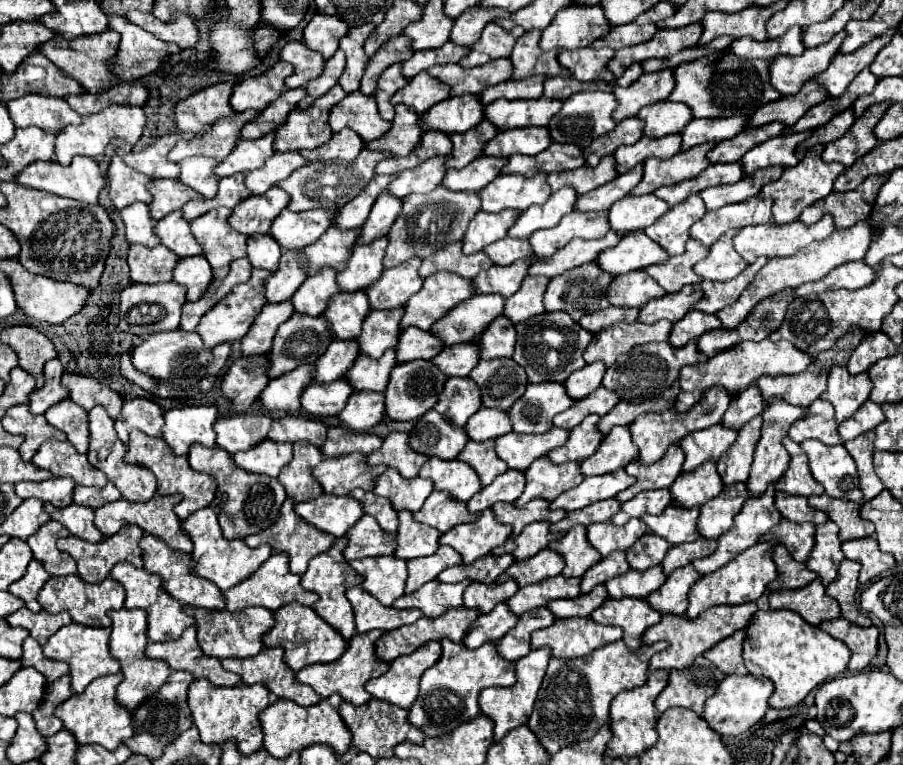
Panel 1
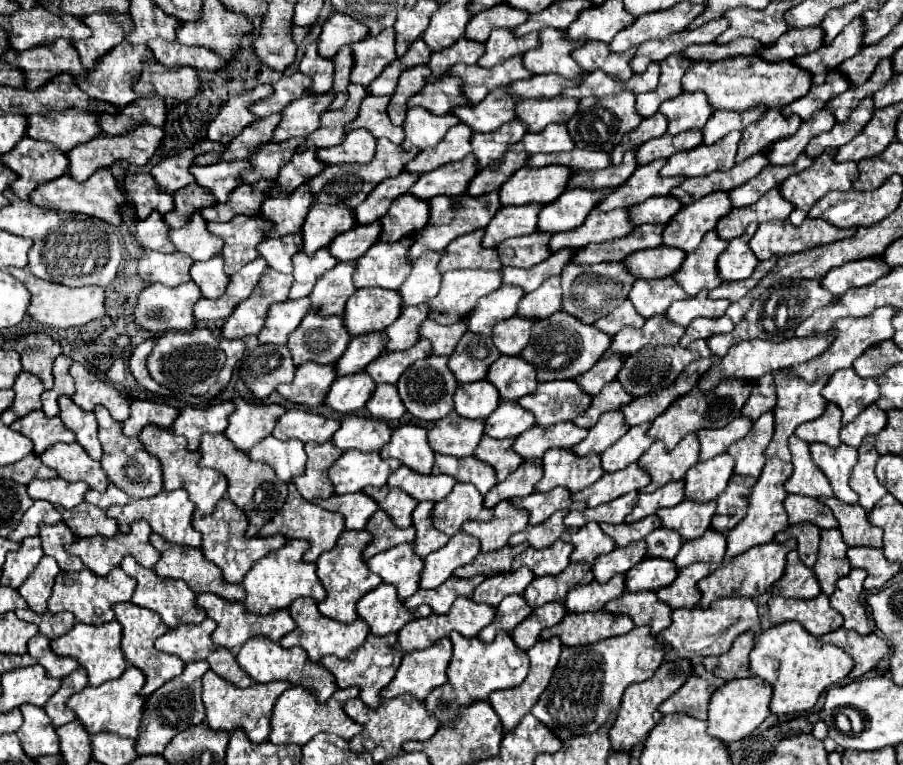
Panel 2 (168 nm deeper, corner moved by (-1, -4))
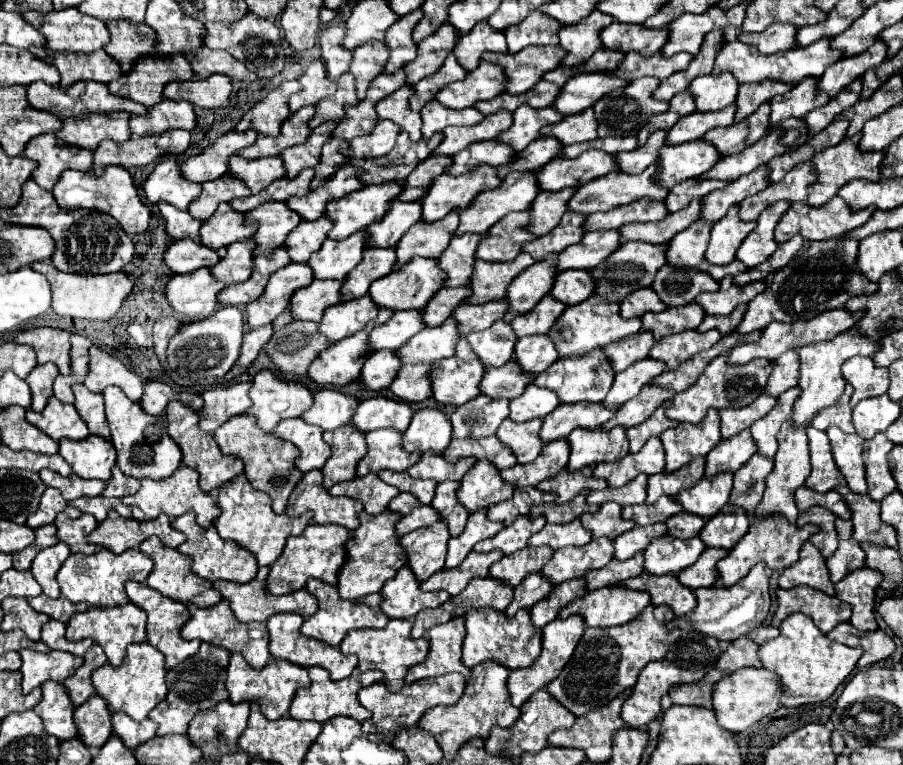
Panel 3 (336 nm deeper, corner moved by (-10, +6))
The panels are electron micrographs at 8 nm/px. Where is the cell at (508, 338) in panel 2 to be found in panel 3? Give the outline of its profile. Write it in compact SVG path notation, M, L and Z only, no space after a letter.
M544 296L536 308L532 308L528 314L522 314L510 322L514 334L518 338L522 336L536 336L536 334L546 334L554 320L562 314L566 306L562 302L556 302L552 296Z

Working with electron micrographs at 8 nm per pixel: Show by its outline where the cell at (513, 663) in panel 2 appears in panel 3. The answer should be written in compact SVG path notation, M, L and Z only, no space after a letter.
M492 608L468 610L464 616L464 622L466 622L466 638L462 646L462 664L468 666L470 670L476 664L482 664L488 660L498 662L508 670L520 670L520 668L532 666L532 662L536 662L536 658L540 656L542 632L532 628L530 614L526 610L516 612L516 616L512 616L510 620L506 616L502 620L502 612L496 612Z

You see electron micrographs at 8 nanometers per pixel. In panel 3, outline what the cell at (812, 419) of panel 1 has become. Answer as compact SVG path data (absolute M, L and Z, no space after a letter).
M846 386L846 392L842 394L842 398L834 404L834 406L828 406L824 410L820 410L814 420L812 420L812 426L816 426L816 430L826 430L830 426L836 426L840 428L842 432L846 434L852 434L854 432L854 426L852 426L852 420L850 420L850 396L852 396L852 388Z

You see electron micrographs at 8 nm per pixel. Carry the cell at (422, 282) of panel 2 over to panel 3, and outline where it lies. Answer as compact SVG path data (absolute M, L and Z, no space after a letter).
M464 234L454 236L448 244L448 248L438 258L438 268L446 274L444 286L464 286L470 280L472 264L474 264L474 252L482 236L476 234Z

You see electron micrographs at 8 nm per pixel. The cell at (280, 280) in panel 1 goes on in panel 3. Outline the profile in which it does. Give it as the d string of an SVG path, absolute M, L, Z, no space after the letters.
M354 232L346 240L324 240L320 252L308 260L308 266L318 280L344 280L344 276L362 260L364 232Z

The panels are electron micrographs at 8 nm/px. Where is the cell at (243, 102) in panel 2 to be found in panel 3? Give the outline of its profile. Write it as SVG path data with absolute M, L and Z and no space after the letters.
M296 80L282 82L278 88L270 90L264 100L244 112L244 116L236 124L236 130L254 130L264 136L278 136L280 124L290 116L288 96L298 90L300 84Z

